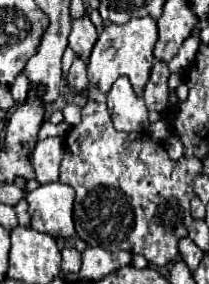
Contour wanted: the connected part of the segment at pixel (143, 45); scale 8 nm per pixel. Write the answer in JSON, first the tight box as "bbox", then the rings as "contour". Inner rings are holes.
{"bbox":[88,17,158,95],"contour":[[[142,17],[142,19],[132,19],[126,25],[108,25],[102,35],[98,37],[92,55],[88,59],[88,79],[94,83],[102,93],[108,93],[112,83],[126,75],[132,81],[132,87],[136,95],[144,93],[144,87],[150,77],[150,69],[154,65],[154,45],[158,39],[158,29],[156,29],[156,19],[152,17]]]}

